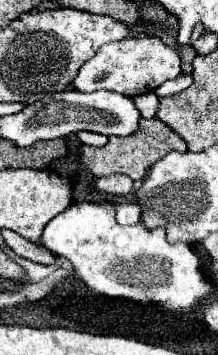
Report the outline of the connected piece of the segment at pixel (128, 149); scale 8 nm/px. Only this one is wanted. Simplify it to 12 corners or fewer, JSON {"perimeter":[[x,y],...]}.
{"perimeter":[[161,120],[109,136],[103,148],[81,146],[81,162],[97,178],[145,172],[187,144]]}

